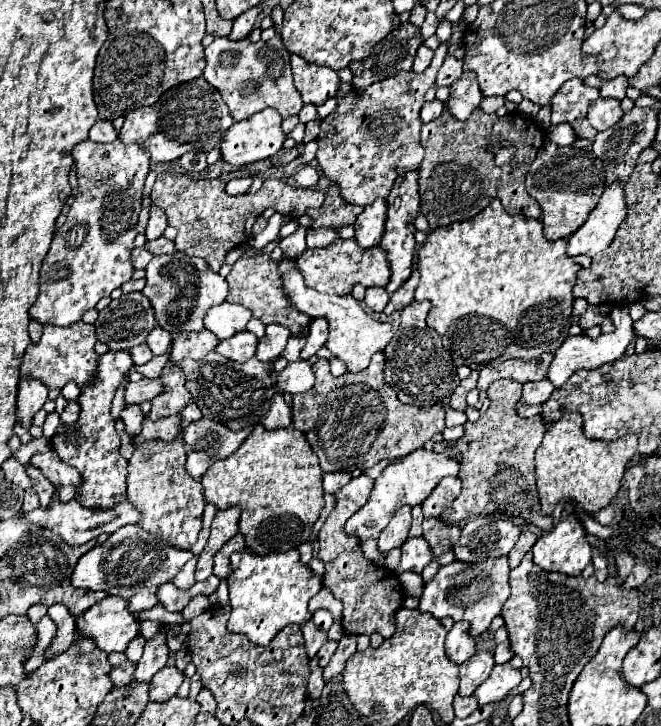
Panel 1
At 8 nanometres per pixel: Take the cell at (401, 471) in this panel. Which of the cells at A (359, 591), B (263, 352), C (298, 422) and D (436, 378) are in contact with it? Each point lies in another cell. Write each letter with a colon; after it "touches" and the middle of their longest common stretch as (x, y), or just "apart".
A: touches (357, 536)
B: apart
C: touches (407, 454)
D: apart

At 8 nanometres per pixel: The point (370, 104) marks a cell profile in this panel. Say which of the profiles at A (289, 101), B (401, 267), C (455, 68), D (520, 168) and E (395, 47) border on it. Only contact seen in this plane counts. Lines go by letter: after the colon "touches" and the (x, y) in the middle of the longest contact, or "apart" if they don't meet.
A: apart
B: touches (398, 178)
C: touches (438, 69)
D: touches (421, 145)
E: touches (382, 79)

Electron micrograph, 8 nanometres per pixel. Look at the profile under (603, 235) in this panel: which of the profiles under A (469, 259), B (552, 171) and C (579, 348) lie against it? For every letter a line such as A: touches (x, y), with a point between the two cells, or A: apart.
A: touches (566, 249)
B: touches (589, 213)
C: apart

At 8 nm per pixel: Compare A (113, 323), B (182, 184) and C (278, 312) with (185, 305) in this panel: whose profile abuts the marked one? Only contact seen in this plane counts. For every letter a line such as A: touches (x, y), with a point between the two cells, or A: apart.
A: touches (151, 305)
B: touches (200, 258)
C: touches (228, 288)

